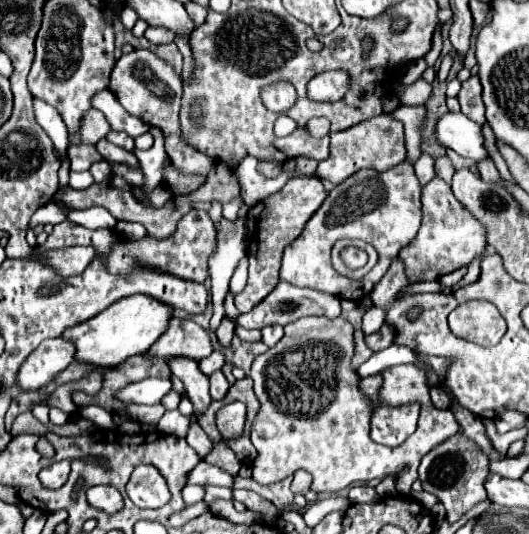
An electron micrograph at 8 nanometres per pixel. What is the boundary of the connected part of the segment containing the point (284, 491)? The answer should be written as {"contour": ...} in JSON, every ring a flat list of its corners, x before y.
{"contour":[[236,477,234,487,250,489,250,491,258,493,260,497,272,501,272,503,276,505,276,509,284,509,284,505,288,507,288,505,294,503,294,493,290,491,290,481,292,481,292,477,286,477,286,479,276,481,276,483,270,483,270,485,260,485,260,483,256,483,254,479]]}

